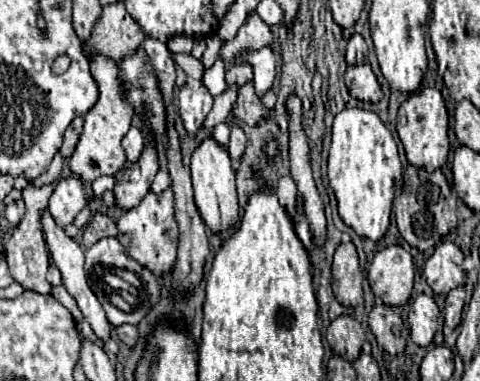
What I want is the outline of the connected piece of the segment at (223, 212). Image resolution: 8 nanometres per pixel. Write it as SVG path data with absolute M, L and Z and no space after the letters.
M213 137L203 141L191 157L191 177L193 177L193 189L195 189L195 205L201 213L201 219L205 221L209 233L221 233L225 229L231 229L239 221L239 201L237 201L237 189L235 189L235 173L231 169L229 153L215 143Z

